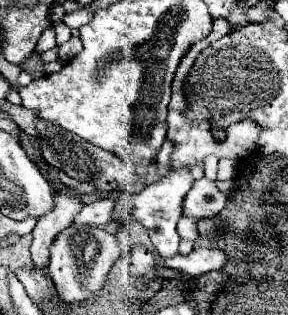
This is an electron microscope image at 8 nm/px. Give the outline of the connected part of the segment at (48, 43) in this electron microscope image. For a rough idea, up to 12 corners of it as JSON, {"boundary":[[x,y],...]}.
{"boundary":[[54,27],[44,30],[35,51],[42,53],[54,48],[56,33]]}

